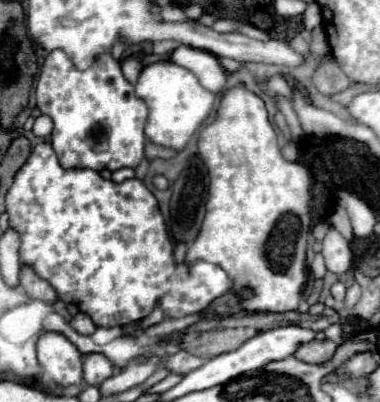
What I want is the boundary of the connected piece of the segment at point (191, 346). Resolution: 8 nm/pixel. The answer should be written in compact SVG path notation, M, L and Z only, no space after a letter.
M325 308L319 316L313 314L301 314L297 310L285 312L285 314L257 314L257 316L243 316L243 318L227 318L227 320L201 320L191 326L187 326L183 332L179 332L179 344L175 348L183 348L189 354L195 356L219 356L225 352L237 350L245 340L253 338L257 332L267 332L277 326L301 326L301 328L311 328L311 330L325 330L331 324L339 322L339 314L333 308Z

